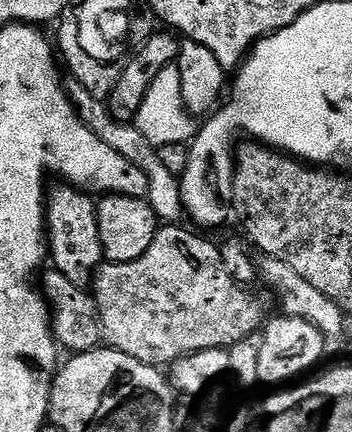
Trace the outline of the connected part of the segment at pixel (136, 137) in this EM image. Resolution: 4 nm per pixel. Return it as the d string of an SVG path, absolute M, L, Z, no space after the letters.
M70 76L65 79L64 85L66 93L70 95L71 104L78 111L80 120L86 127L96 136L100 136L100 140L104 140L104 144L108 144L108 148L120 152L122 156L132 164L136 164L148 176L146 198L154 210L154 215L166 224L181 223L182 218L184 218L182 184L179 178L172 176L172 172L168 172L168 168L164 168L164 164L160 164L160 156L156 147L148 140L144 140L144 136L133 122L116 120L114 115L110 113L109 105L91 92L83 82Z

